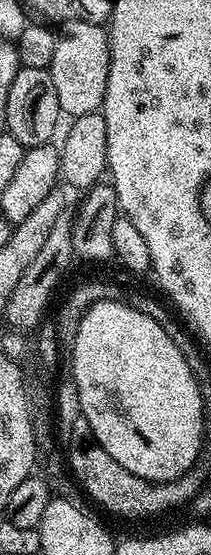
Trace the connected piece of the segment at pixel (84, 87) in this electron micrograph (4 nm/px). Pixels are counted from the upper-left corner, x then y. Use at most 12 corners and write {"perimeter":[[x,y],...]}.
{"perimeter":[[80,16],[56,35],[50,67],[61,111],[104,104],[107,29]]}

